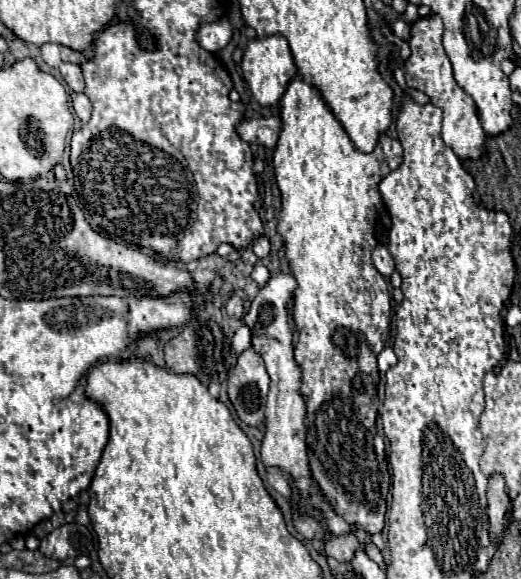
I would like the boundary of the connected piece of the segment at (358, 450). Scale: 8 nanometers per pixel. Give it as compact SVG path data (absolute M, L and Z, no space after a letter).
M300 73L286 87L278 109L282 121L282 131L274 149L274 173L282 193L278 233L284 237L286 257L298 281L292 315L300 335L294 347L294 357L302 367L302 393L308 397L306 443L310 469L328 503L346 523L358 523L368 533L380 533L384 529L390 473L378 465L374 453L380 403L376 395L376 355L386 345L392 307L389 285L374 269L370 253L376 245L376 209L382 207L378 183L402 163L402 145L396 139L380 135L374 151L362 153L354 149L354 143L326 105L322 93L306 83Z

